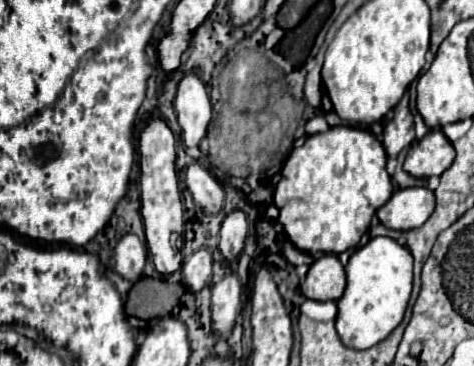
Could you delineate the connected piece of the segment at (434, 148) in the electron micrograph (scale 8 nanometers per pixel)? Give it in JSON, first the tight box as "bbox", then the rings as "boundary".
{"bbox":[404,130,454,178],"boundary":[[[430,130],[422,140],[412,144],[404,170],[414,178],[430,178],[440,176],[452,166],[452,162],[454,148],[450,140],[442,134],[442,130]]]}

